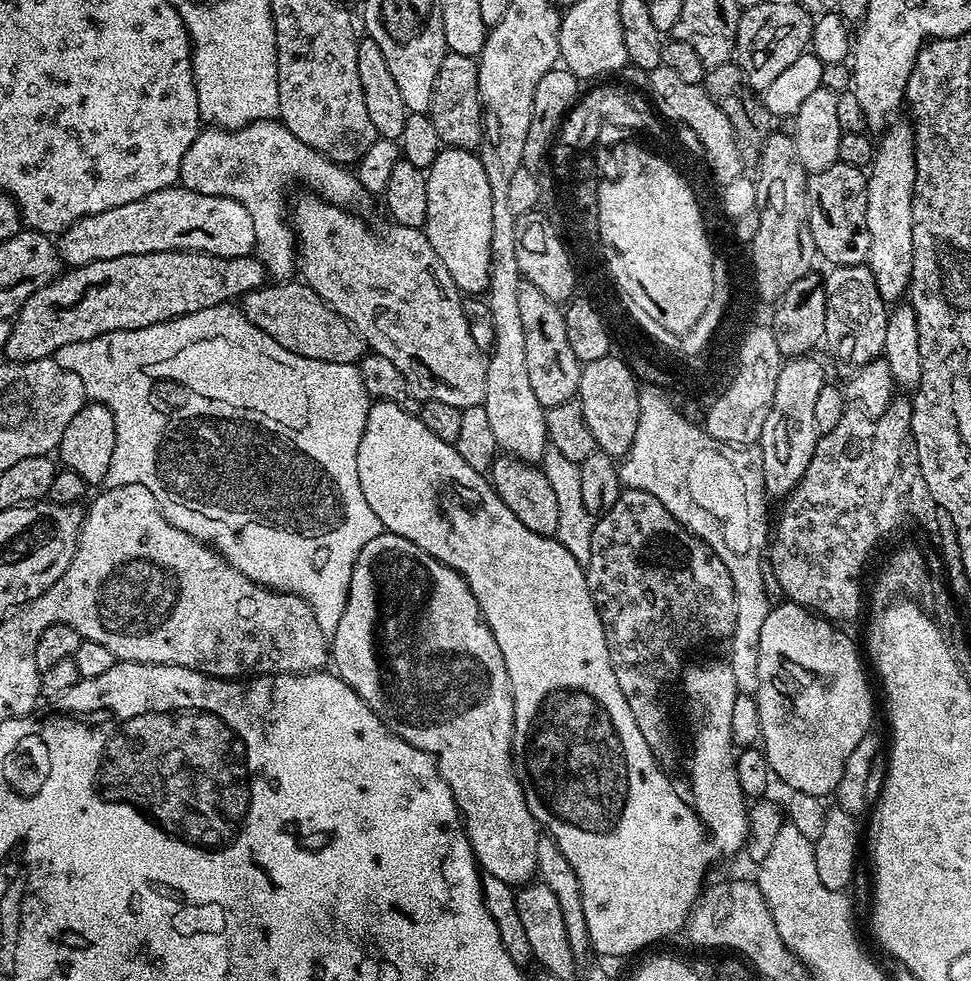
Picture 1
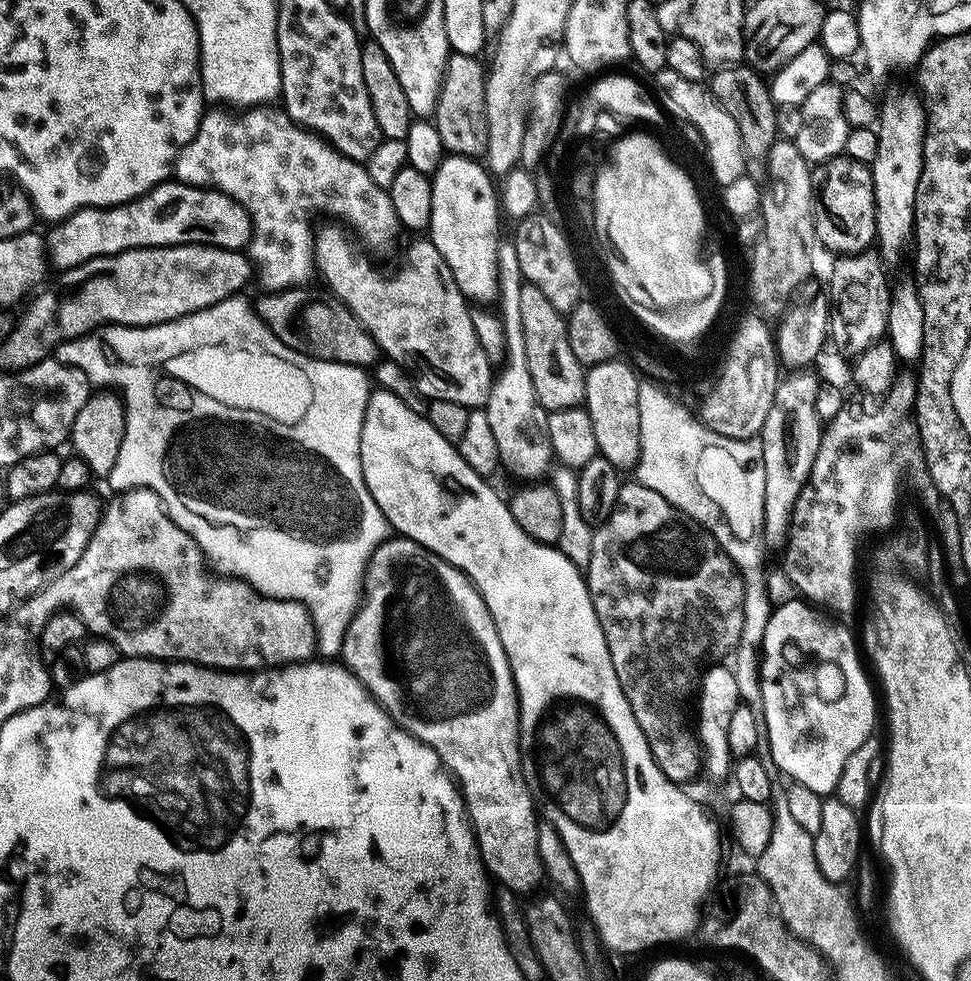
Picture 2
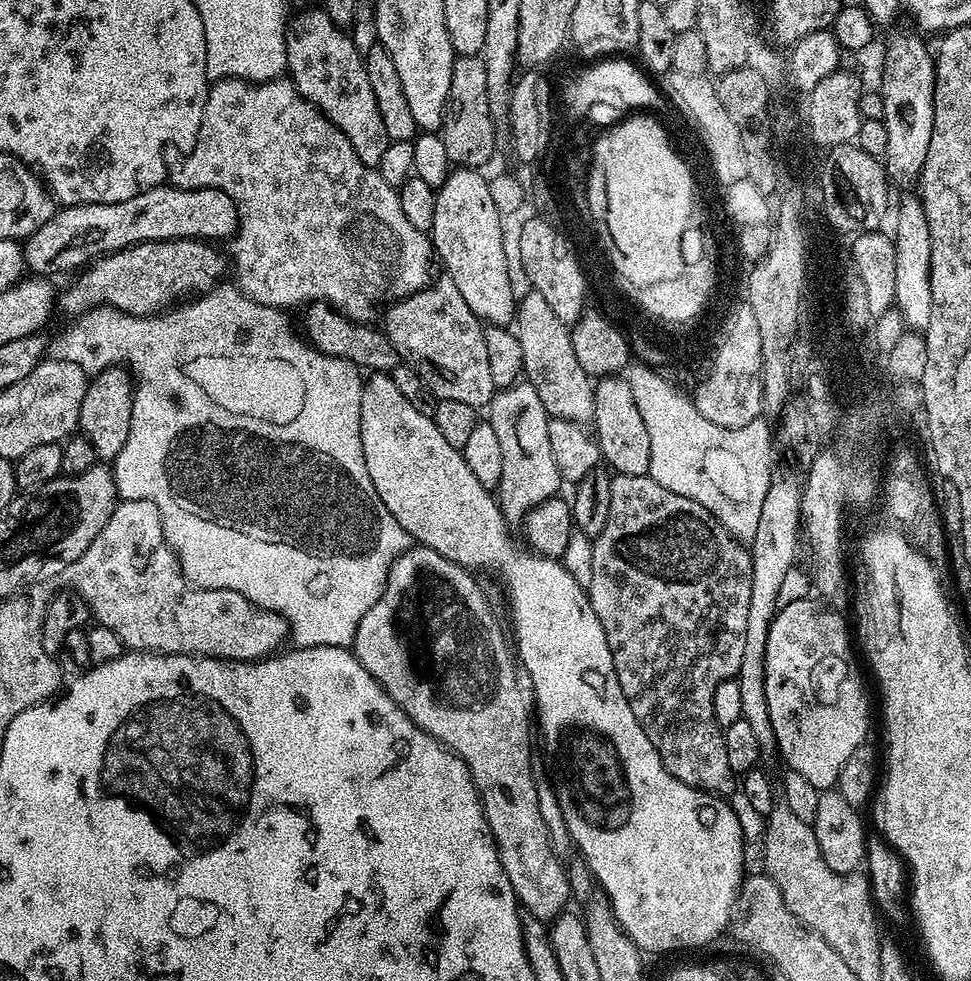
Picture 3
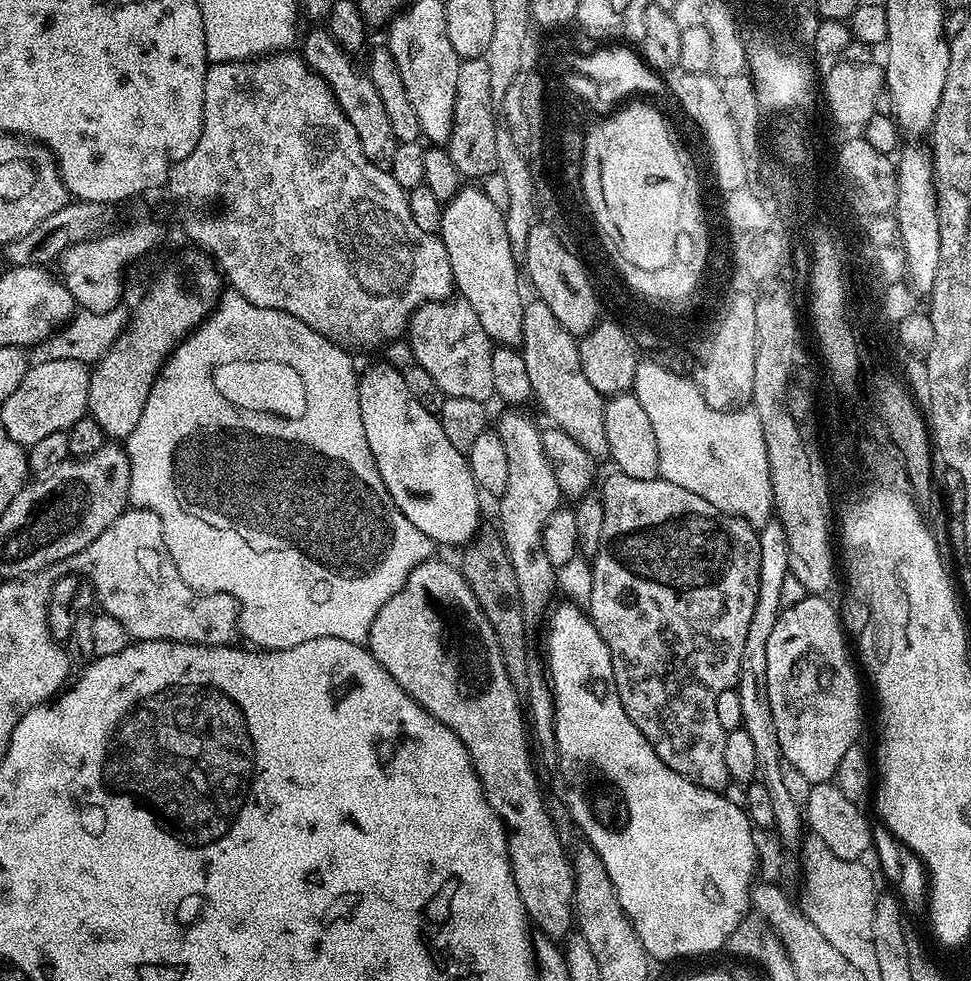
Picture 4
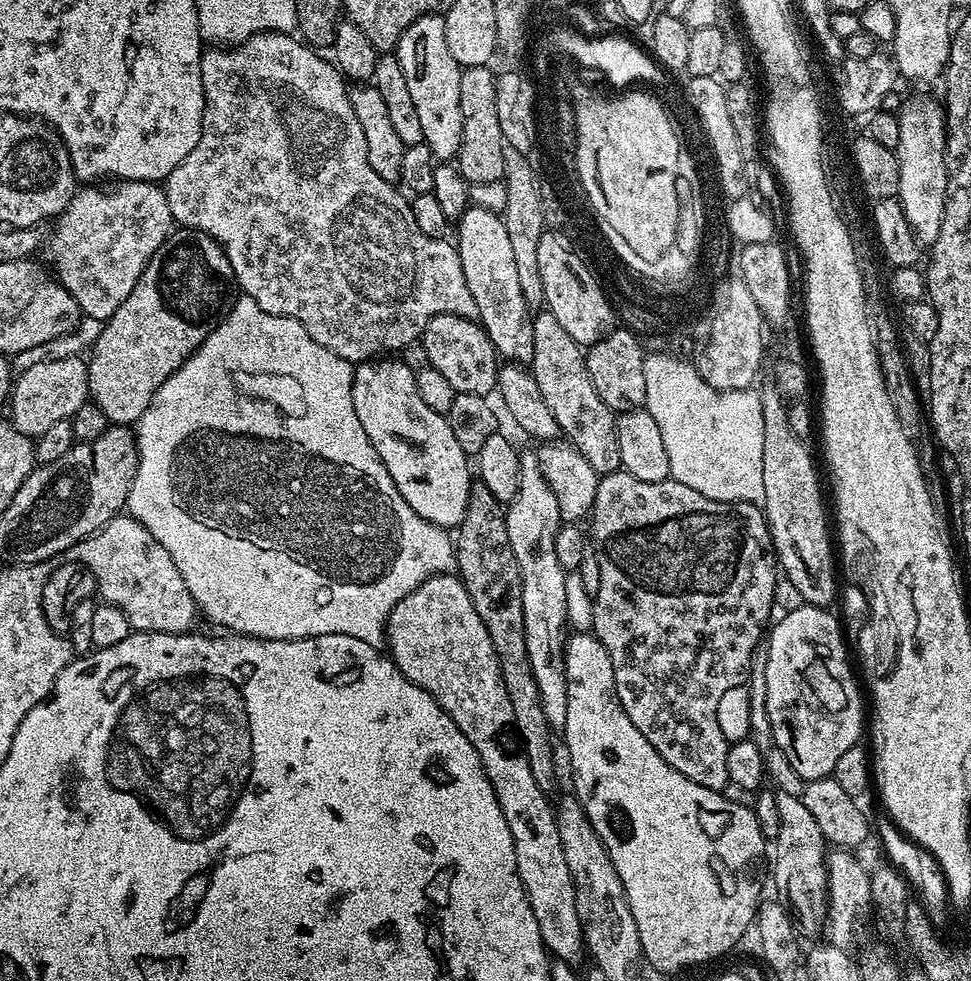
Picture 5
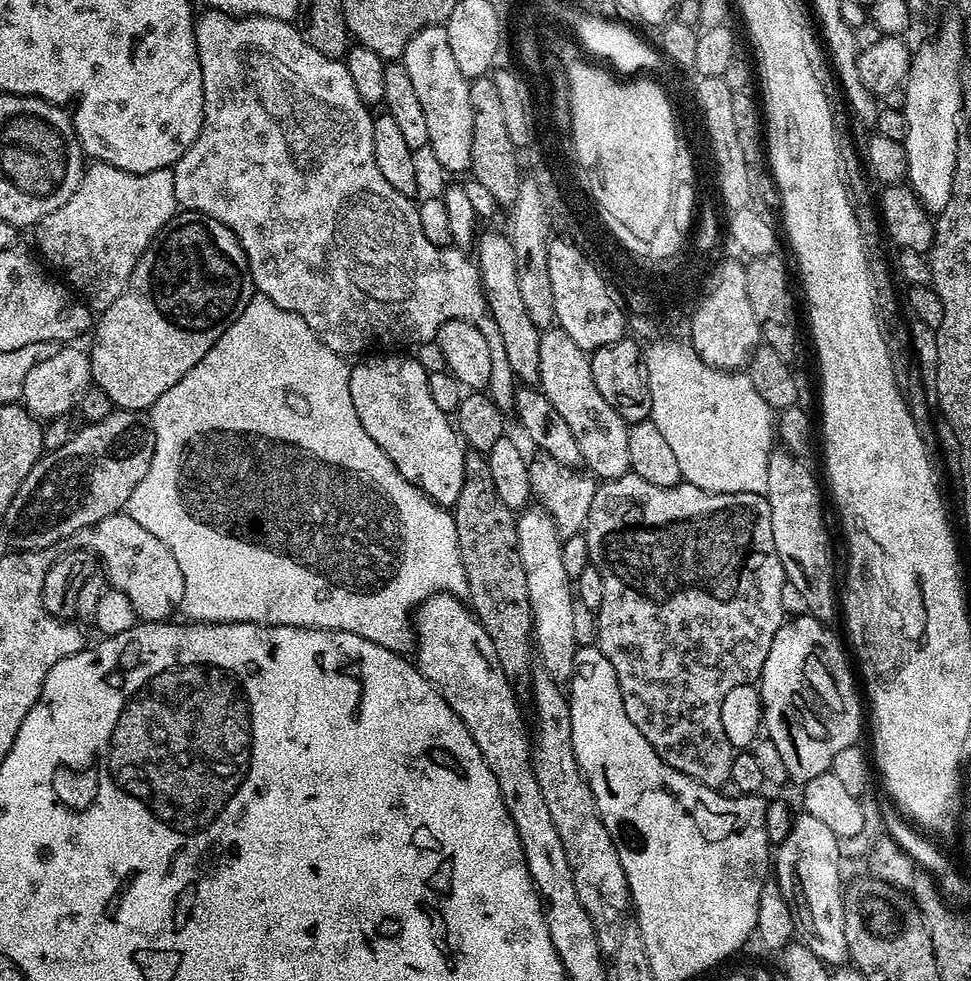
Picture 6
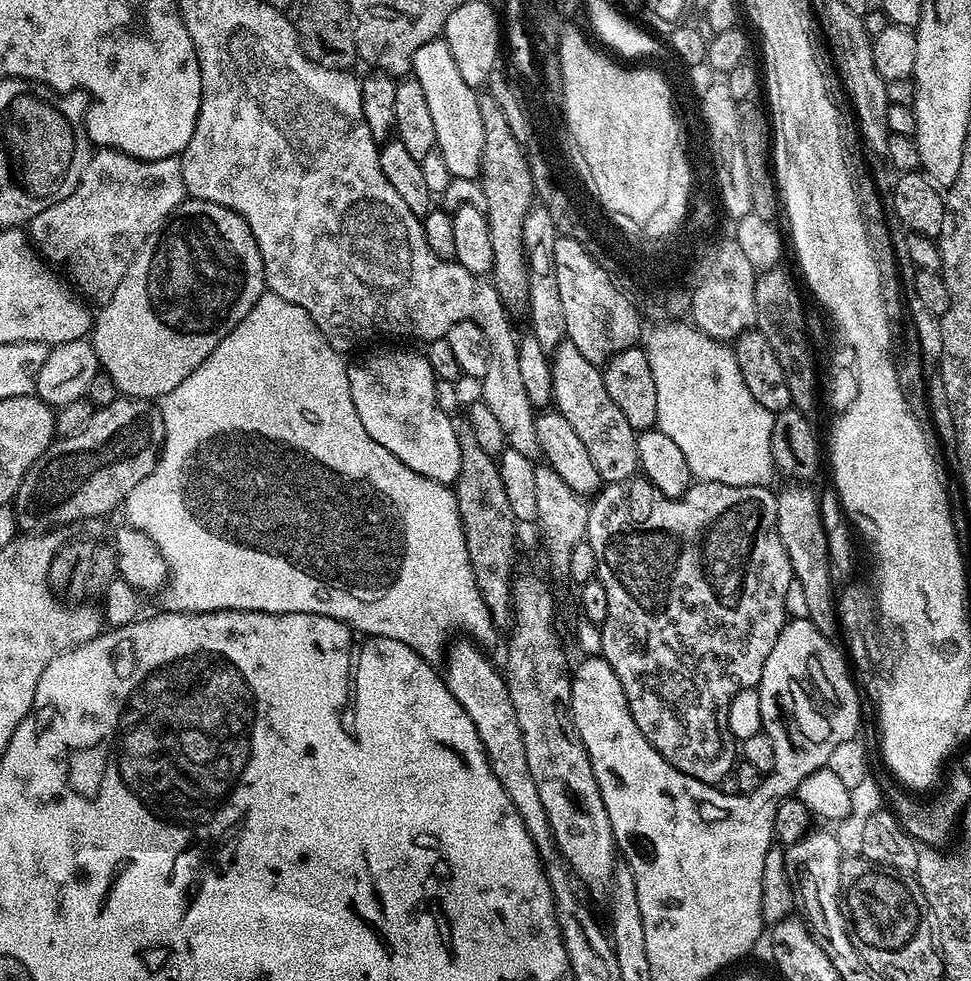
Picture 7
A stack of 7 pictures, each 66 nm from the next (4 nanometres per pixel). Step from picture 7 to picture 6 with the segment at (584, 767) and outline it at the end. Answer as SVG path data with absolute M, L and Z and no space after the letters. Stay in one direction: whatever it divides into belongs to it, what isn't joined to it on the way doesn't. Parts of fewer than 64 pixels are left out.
M533 675L530 681L532 708L536 711L536 732L534 728L530 736L532 769L538 778L542 799L550 809L550 818L554 818L554 827L558 830L558 838L562 838L562 850L566 850L566 862L570 862L570 874L574 878L574 890L578 890L578 902L582 902L582 910L586 910L586 914L590 914L590 922L594 924L594 934L598 934L598 946L606 954L613 954L618 950L625 927L630 920L630 893L626 874L622 870L618 850L598 814L594 794L586 782L586 778L580 773L580 767L574 758L570 710L565 689L551 676L539 675Z

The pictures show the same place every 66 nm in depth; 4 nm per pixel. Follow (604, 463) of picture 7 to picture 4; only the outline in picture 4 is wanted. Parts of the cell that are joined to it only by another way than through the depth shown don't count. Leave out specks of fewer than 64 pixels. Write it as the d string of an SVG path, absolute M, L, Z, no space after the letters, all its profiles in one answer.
M532 298L525 303L522 314L522 338L521 344L524 357L526 358L526 370L530 374L530 386L535 403L540 403L540 408L549 416L551 423L557 428L566 430L586 454L590 454L592 459L600 462L608 456L610 442L606 442L606 414L604 413L605 397L601 396L594 386L590 386L590 381L586 379L586 374L582 374L582 362L580 361L580 346L577 337L571 336L554 318L554 313L550 311L550 306L538 298Z

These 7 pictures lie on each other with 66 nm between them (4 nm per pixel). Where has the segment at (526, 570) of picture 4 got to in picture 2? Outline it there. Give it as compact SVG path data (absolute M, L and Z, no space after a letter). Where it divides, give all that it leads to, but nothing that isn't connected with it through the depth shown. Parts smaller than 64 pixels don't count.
M501 243L498 250L498 315L506 330L506 356L502 367L495 373L488 403L483 409L486 418L490 418L490 427L498 445L500 468L524 480L520 482L540 482L549 475L554 457L548 429L549 411L538 402L538 394L534 394L534 381L530 378L530 366L526 366L526 340L522 334L520 312L522 286L525 283L518 266L515 243Z

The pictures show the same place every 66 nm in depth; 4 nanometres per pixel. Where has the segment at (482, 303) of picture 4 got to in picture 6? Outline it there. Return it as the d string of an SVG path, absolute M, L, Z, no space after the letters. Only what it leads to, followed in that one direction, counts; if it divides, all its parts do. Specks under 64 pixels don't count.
M481 231L474 245L474 260L480 269L480 281L488 303L488 315L494 318L498 334L502 334L502 346L506 346L506 359L510 361L510 370L514 370L517 381L528 386L535 385L540 378L538 346L541 329L534 326L534 321L530 319L530 313L526 311L526 306L522 302L522 294L518 290L514 250L507 235L503 231Z

